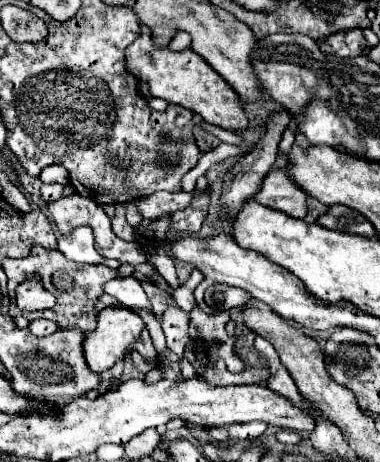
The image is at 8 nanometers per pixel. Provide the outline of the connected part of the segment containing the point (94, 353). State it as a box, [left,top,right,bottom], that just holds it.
[84,307,146,373]

